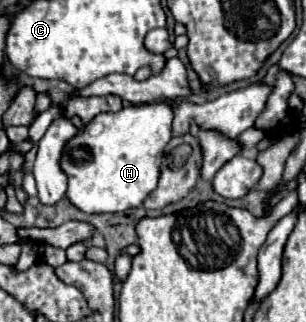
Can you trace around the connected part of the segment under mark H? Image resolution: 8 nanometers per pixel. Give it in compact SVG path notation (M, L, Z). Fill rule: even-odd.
M164 100L130 104L116 114L98 114L84 132L78 132L64 146L60 166L68 174L66 198L86 214L138 208L158 184L162 152L172 138L172 120L172 104Z

